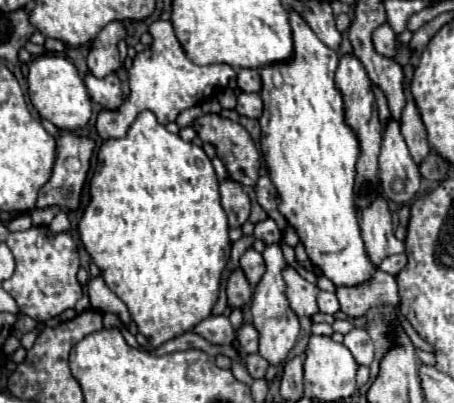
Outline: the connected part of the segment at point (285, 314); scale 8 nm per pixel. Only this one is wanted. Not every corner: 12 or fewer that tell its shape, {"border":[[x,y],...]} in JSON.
{"border":[[281,243],[263,251],[251,315],[259,355],[279,365],[299,337]]}

